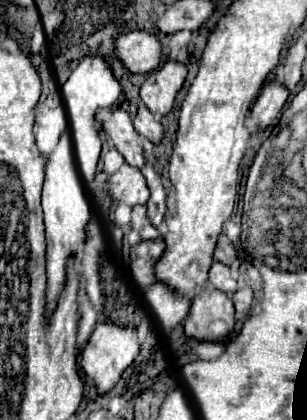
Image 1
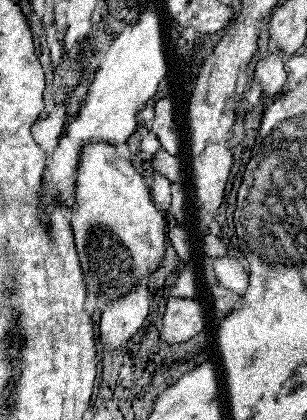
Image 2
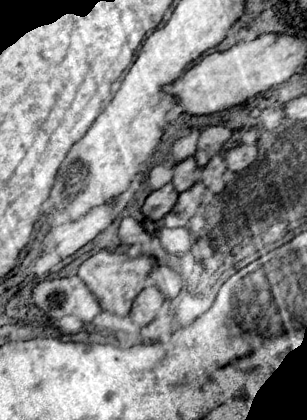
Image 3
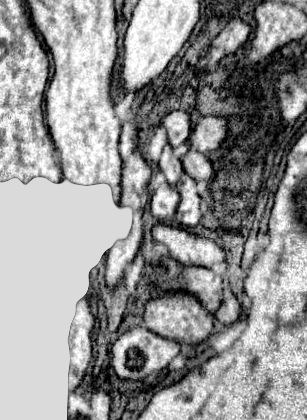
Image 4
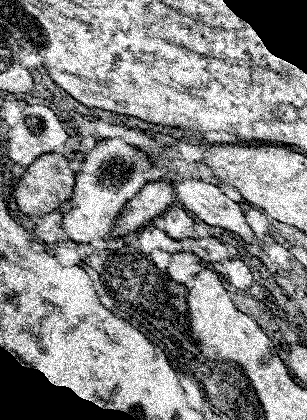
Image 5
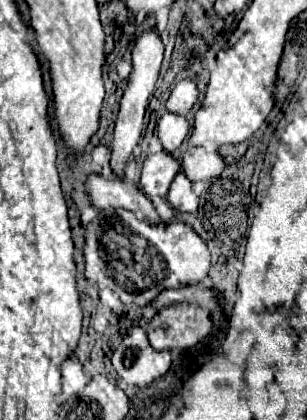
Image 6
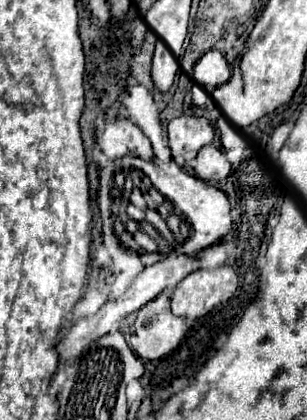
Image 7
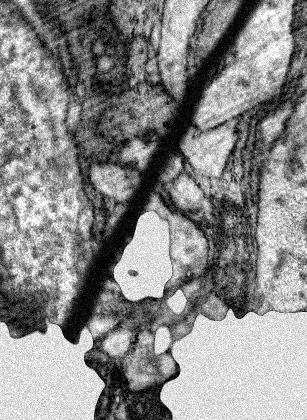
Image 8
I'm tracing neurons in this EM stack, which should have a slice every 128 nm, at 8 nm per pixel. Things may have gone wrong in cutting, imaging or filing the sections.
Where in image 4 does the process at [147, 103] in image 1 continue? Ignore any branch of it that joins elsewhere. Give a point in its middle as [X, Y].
[211, 133]

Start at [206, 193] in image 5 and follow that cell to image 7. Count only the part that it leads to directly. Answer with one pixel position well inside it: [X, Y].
[169, 18]

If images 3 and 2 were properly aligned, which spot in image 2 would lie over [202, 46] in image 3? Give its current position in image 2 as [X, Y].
[90, 54]

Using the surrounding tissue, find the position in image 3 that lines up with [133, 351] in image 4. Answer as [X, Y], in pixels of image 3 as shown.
[49, 291]

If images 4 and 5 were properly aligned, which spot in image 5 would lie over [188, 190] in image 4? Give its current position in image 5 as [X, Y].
[172, 246]

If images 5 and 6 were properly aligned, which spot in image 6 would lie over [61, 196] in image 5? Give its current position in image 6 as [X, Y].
[183, 299]

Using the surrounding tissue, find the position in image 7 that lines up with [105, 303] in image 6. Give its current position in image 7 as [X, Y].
[126, 262]

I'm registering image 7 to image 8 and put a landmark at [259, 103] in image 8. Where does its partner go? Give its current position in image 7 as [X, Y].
[274, 107]

